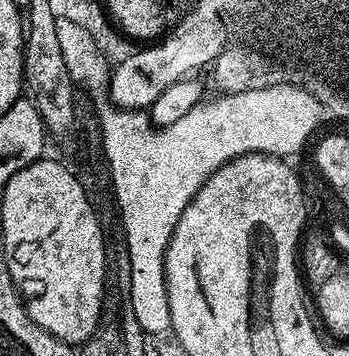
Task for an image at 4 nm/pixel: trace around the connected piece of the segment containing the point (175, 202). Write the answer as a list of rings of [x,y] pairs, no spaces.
[[[73,17],[60,18],[56,26],[56,34],[59,37],[60,50],[63,51],[63,60],[67,65],[67,71],[70,72],[70,77],[80,88],[85,88],[87,92],[93,96],[93,101],[97,104],[95,108],[95,114],[98,120],[101,121],[102,129],[102,145],[104,150],[104,164],[109,164],[109,170],[107,170],[107,176],[112,181],[111,193],[115,198],[115,204],[118,212],[120,213],[120,221],[122,225],[122,231],[125,236],[125,243],[127,251],[130,253],[130,267],[127,272],[127,305],[133,308],[133,317],[137,320],[137,325],[142,329],[142,334],[152,335],[155,333],[168,334],[170,332],[172,321],[171,311],[169,310],[169,304],[167,303],[167,287],[165,286],[165,252],[169,246],[169,241],[173,237],[175,227],[179,223],[179,219],[183,215],[183,211],[191,203],[191,199],[195,196],[199,190],[203,187],[205,180],[209,178],[213,172],[219,167],[223,167],[232,157],[242,157],[248,153],[266,153],[272,157],[280,157],[282,159],[289,159],[292,153],[297,153],[305,144],[309,141],[309,136],[317,129],[317,124],[321,121],[321,114],[323,114],[323,108],[316,97],[309,94],[307,90],[301,89],[299,86],[293,85],[277,85],[271,87],[263,87],[261,90],[251,91],[239,91],[238,93],[222,92],[217,97],[210,99],[202,99],[198,105],[191,107],[191,111],[187,111],[187,115],[183,115],[183,119],[175,119],[175,123],[170,125],[162,125],[160,127],[153,124],[148,112],[138,111],[136,109],[118,109],[112,101],[107,99],[109,92],[109,78],[111,76],[110,62],[105,62],[105,57],[101,54],[99,46],[93,42],[93,37],[84,29],[83,26],[77,22],[77,19]]]

